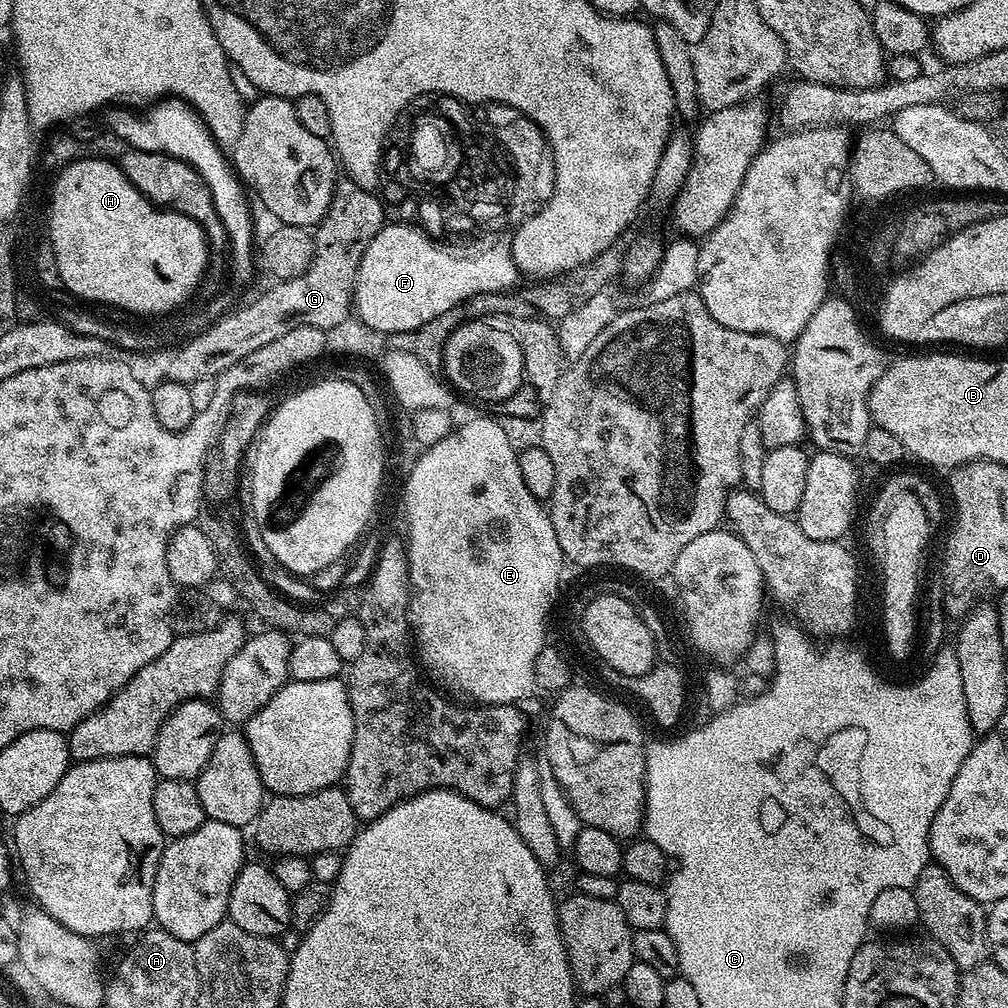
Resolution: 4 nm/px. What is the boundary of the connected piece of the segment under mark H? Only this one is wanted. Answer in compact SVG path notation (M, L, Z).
M85 158L75 160L59 173L60 176L56 182L51 185L50 190L56 193L55 208L51 214L52 231L49 232L48 240L53 250L53 256L56 259L58 274L60 275L63 287L74 295L81 296L84 300L93 300L96 304L109 304L112 308L121 308L124 312L133 312L131 314L136 318L159 318L165 314L174 313L183 305L183 300L193 291L199 289L201 280L204 279L204 270L208 267L208 240L204 236L204 231L188 216L183 216L177 212L170 212L156 205L144 197L137 188L122 174L122 170L117 164L113 164L107 158Z

